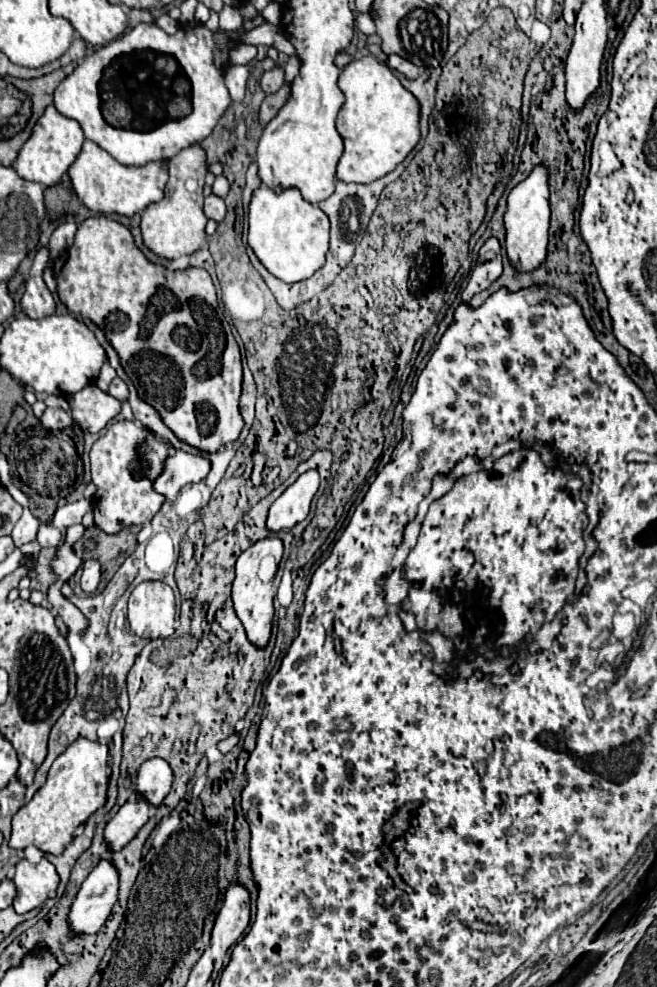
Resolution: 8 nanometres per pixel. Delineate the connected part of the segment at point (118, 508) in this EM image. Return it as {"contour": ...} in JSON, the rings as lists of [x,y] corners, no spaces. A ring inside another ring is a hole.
{"contour":[[[114,421],[108,425],[90,451],[92,481],[98,487],[92,497],[96,527],[106,533],[118,533],[124,527],[150,521],[164,503],[164,497],[152,489],[152,481],[162,471],[166,457],[166,447],[134,421]]]}

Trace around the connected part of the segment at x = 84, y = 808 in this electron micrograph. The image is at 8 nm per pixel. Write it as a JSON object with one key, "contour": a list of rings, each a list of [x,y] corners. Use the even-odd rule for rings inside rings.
{"contour":[[[76,739],[74,743],[68,745],[68,749],[56,757],[48,771],[46,783],[36,791],[32,801],[24,805],[14,817],[12,817],[12,839],[9,846],[14,849],[26,849],[28,845],[38,847],[44,853],[60,855],[66,845],[70,843],[70,835],[74,833],[76,827],[80,827],[96,809],[100,809],[106,803],[106,793],[108,793],[108,747],[102,743],[94,743],[88,739]]]}

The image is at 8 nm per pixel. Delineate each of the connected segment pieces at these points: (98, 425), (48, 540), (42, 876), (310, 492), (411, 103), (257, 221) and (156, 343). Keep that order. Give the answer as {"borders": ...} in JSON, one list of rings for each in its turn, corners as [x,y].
{"borders":[[[[88,385],[86,389],[78,391],[76,395],[70,395],[68,403],[70,403],[72,419],[82,427],[82,431],[88,431],[88,433],[100,433],[122,409],[122,403],[118,399],[114,399],[108,393],[102,393],[96,385]]],[[[40,523],[40,527],[38,527],[40,547],[58,547],[60,539],[62,539],[62,533],[56,527],[52,527],[48,523]]],[[[22,859],[16,865],[16,873],[12,881],[16,883],[16,891],[18,891],[12,907],[16,913],[28,913],[40,907],[46,899],[56,897],[60,877],[48,859],[42,859],[38,863],[30,863],[28,859]]],[[[306,471],[304,475],[300,475],[296,479],[296,483],[292,483],[272,503],[272,507],[268,511],[268,519],[266,519],[268,531],[278,533],[284,529],[292,529],[294,525],[304,521],[310,511],[312,497],[318,491],[318,485],[320,485],[320,477],[316,471]]],[[[374,57],[354,59],[342,69],[338,85],[346,97],[338,111],[338,133],[344,139],[344,155],[336,177],[344,183],[370,183],[394,171],[420,141],[420,103],[402,87],[386,63]]],[[[260,185],[252,193],[248,223],[248,245],[254,249],[264,267],[278,279],[286,283],[304,281],[324,265],[328,253],[330,219],[318,205],[302,199],[298,189],[290,187],[284,191],[272,191],[270,187]]],[[[88,217],[76,231],[68,257],[58,257],[52,265],[56,277],[56,293],[68,311],[80,311],[106,331],[106,337],[120,355],[120,363],[134,381],[140,399],[156,407],[162,421],[186,443],[200,451],[212,453],[220,445],[236,441],[244,419],[238,409],[242,385],[240,349],[232,335],[230,323],[222,317],[216,289],[206,269],[190,267],[178,273],[166,273],[166,267],[146,259],[134,243],[128,227],[100,217]]]]}

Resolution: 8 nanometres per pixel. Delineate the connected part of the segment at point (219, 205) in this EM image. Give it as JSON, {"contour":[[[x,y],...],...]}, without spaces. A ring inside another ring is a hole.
{"contour":[[[210,195],[206,197],[204,201],[204,213],[208,219],[214,219],[216,223],[220,223],[224,219],[224,213],[226,213],[226,207],[224,207],[224,201],[216,195]]]}

